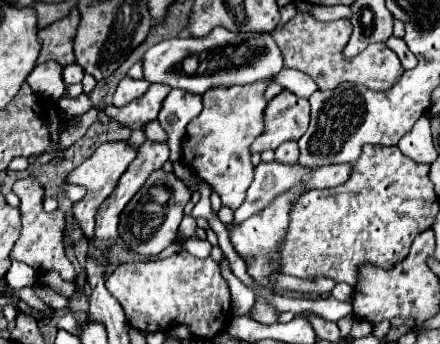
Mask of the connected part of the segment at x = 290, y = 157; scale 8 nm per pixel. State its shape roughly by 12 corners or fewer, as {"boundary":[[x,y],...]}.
{"boundary":[[282,143],[276,149],[276,161],[294,165],[298,161],[296,143]]}

